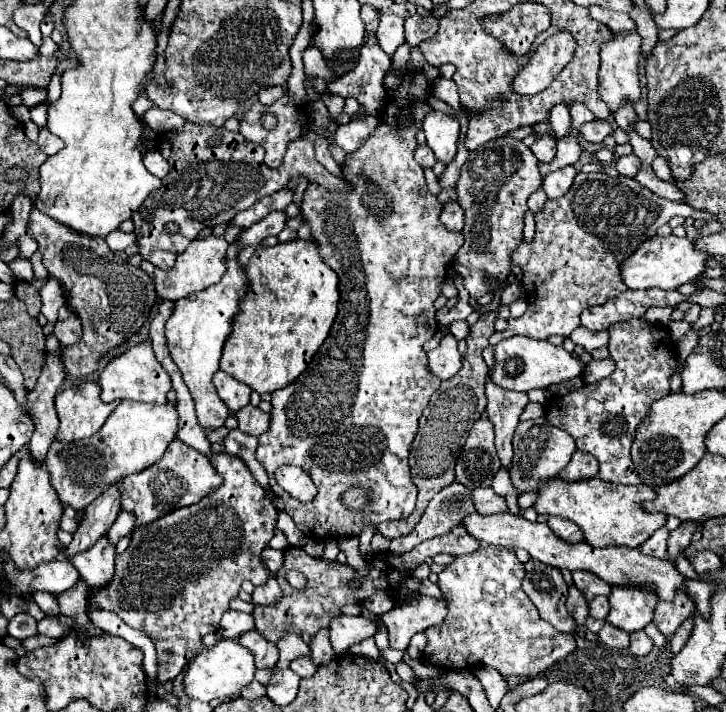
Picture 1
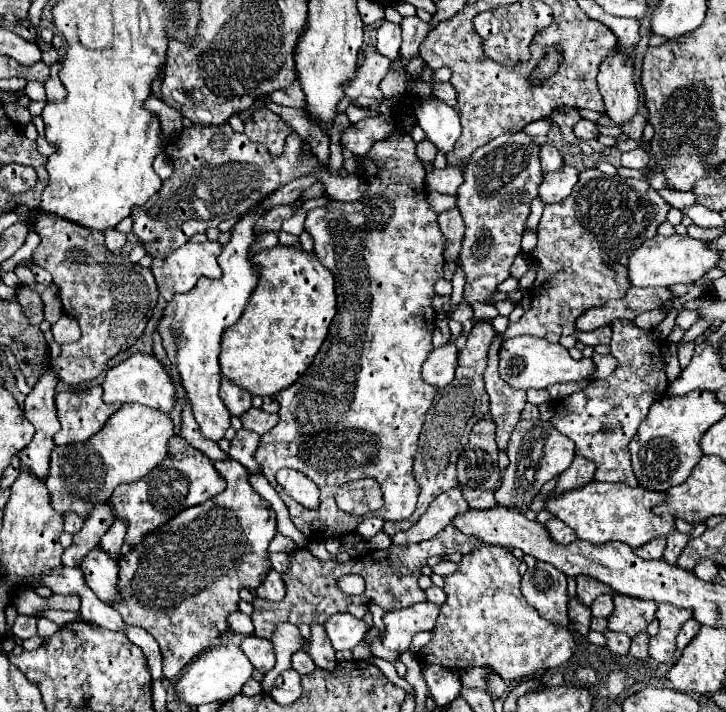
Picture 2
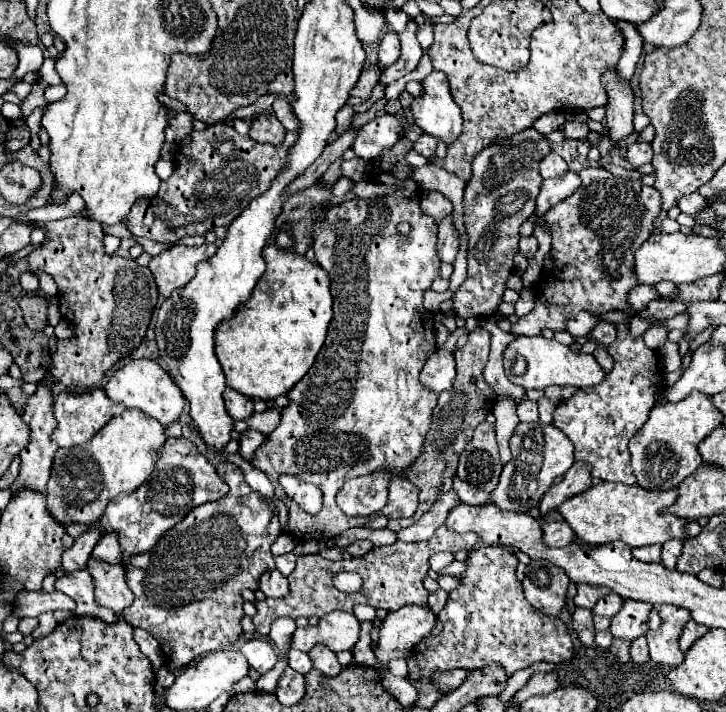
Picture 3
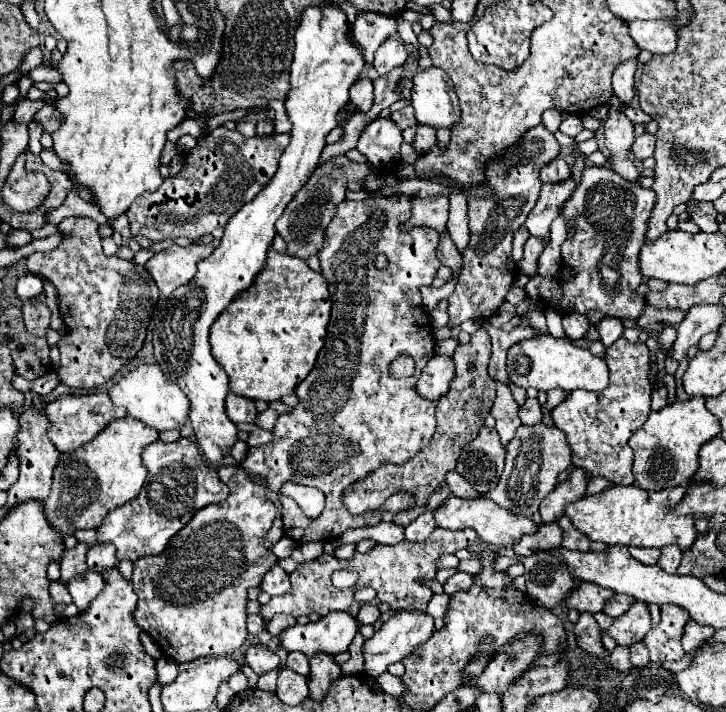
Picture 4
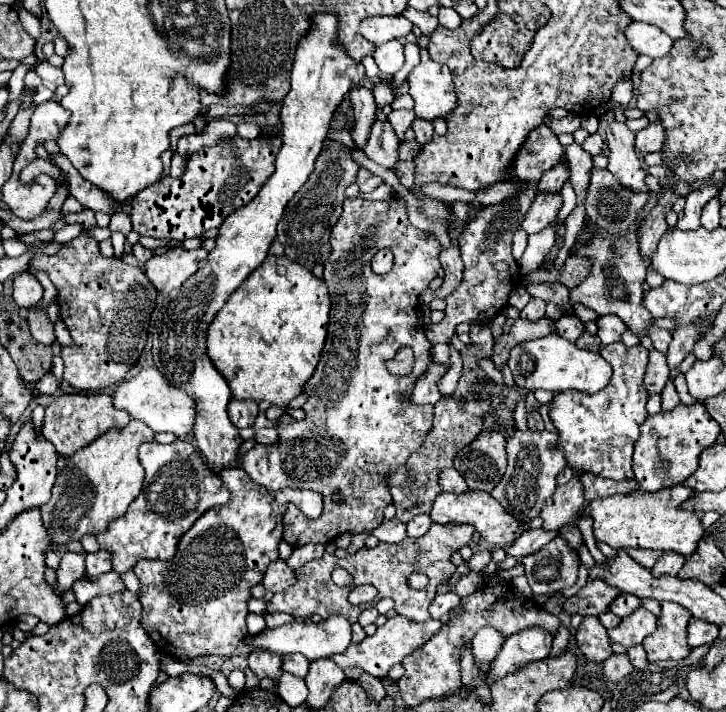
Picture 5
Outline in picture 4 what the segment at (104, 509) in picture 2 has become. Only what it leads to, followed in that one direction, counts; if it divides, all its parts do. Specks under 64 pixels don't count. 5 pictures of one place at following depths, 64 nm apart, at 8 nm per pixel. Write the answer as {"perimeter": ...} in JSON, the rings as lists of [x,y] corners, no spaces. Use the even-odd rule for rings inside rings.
{"perimeter":[[[78,544],[72,550],[64,550],[62,560],[60,560],[60,582],[62,584],[68,584],[70,578],[74,578],[78,574],[84,574],[88,570],[86,552],[88,552],[86,544]]]}

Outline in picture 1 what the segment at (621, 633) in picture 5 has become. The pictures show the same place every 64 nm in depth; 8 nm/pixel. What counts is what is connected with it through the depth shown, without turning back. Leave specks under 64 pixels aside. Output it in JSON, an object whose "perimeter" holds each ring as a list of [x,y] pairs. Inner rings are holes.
{"perimeter":[[[612,588],[608,624],[628,634],[644,630],[652,622],[658,600],[652,592],[636,592],[634,588]]]}

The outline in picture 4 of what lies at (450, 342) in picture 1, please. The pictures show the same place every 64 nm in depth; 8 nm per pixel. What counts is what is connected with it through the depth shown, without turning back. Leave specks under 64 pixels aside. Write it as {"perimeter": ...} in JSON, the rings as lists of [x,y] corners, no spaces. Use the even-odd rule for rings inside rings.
{"perimeter":[[[432,356],[422,370],[420,380],[416,382],[416,390],[424,400],[440,400],[454,378],[454,360],[448,356]]]}

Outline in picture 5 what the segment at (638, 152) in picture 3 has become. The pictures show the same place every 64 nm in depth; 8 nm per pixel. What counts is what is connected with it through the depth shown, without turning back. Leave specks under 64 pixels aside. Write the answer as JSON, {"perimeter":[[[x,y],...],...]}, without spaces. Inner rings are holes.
{"perimeter":[[[658,118],[656,122],[650,122],[644,130],[636,132],[636,150],[640,150],[642,154],[656,152],[656,150],[662,148],[664,140],[666,140],[664,124],[662,124],[662,120]]]}

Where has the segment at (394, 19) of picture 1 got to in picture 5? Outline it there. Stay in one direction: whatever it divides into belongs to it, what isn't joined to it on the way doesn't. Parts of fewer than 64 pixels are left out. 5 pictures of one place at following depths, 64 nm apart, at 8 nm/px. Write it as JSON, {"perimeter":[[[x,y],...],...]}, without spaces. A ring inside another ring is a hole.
{"perimeter":[[[388,40],[372,54],[380,72],[394,74],[404,66],[404,46],[400,40]]]}

